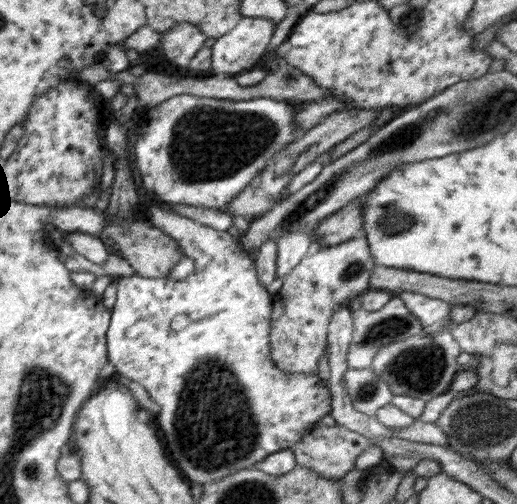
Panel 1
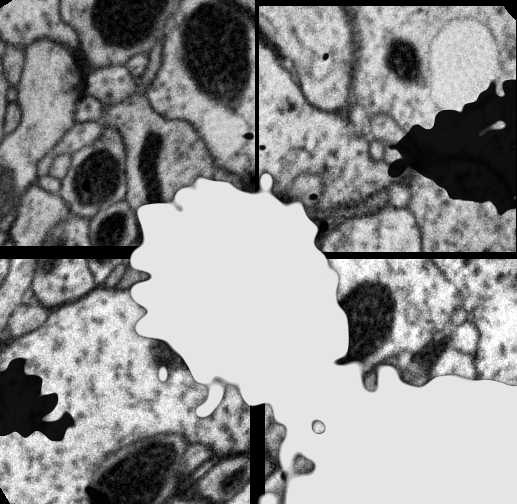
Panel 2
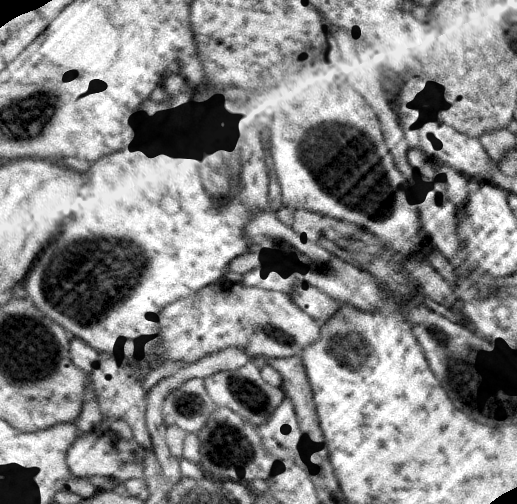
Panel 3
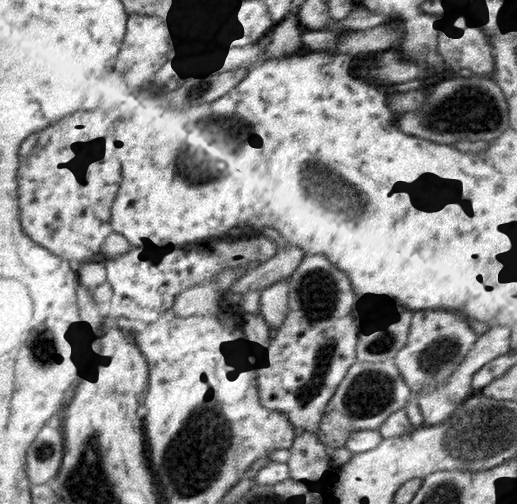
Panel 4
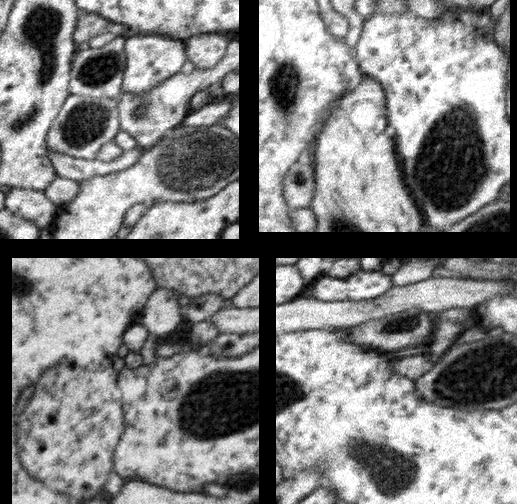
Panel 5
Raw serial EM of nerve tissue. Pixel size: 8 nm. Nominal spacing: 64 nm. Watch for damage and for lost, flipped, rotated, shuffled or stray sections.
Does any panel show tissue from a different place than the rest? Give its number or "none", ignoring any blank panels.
none

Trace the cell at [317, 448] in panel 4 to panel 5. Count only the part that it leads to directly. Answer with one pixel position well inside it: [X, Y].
[34, 205]

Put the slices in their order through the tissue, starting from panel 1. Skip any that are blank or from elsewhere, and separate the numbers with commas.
1, 3, 5, 2, 4

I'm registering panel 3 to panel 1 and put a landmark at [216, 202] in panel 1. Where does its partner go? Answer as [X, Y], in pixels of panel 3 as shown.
[294, 189]

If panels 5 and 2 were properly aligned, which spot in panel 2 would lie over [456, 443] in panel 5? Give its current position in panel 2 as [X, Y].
[126, 407]

